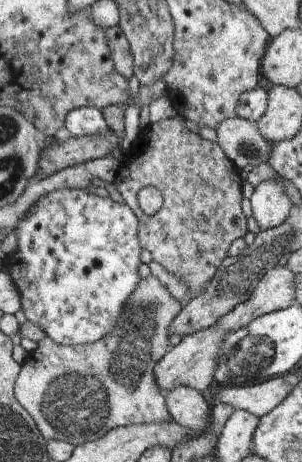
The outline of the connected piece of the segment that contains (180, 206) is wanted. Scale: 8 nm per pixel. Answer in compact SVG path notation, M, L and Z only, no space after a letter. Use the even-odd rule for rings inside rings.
M172 116L156 123L150 123L142 130L140 136L130 150L123 155L114 184L131 206L131 210L139 216L139 238L142 246L151 252L151 258L187 282L191 288L191 296L199 297L229 254L230 246L239 237L245 236L245 216L241 212L241 180L227 158L226 152L216 141L209 141L191 132L184 126L184 118ZM155 186L161 192L163 204L161 210L153 216L147 216L138 202L137 195L142 188Z

